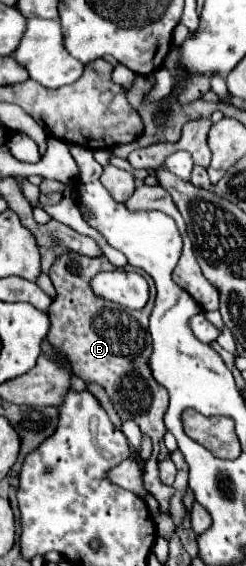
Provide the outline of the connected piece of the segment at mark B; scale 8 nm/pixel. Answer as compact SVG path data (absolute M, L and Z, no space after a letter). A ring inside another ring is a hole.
M65 250L65 254L61 254L53 262L49 276L53 280L57 296L49 306L51 330L47 340L55 352L63 354L69 360L75 376L79 376L83 382L95 382L105 388L121 420L133 420L141 428L141 432L153 440L153 454L143 468L143 482L145 488L157 498L161 512L169 514L169 498L173 494L173 488L161 486L159 470L157 470L159 442L167 432L163 424L163 416L167 410L167 390L163 386L157 386L147 366L147 358L151 354L149 314L153 310L155 286L153 280L149 278L147 282L151 286L151 298L145 308L129 310L117 306L109 300L97 298L97 294L93 294L89 286L93 274L110 270L115 270L115 266L105 256L89 258L71 250Z

